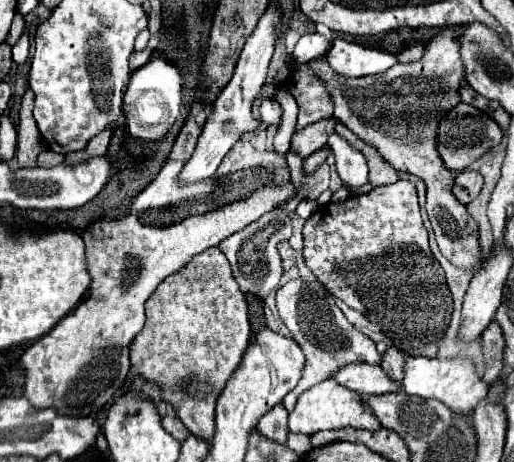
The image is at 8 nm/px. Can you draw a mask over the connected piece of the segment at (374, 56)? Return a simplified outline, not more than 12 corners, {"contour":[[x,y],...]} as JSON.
{"contour":[[341,38],[326,60],[353,78],[385,72],[393,54]]}

